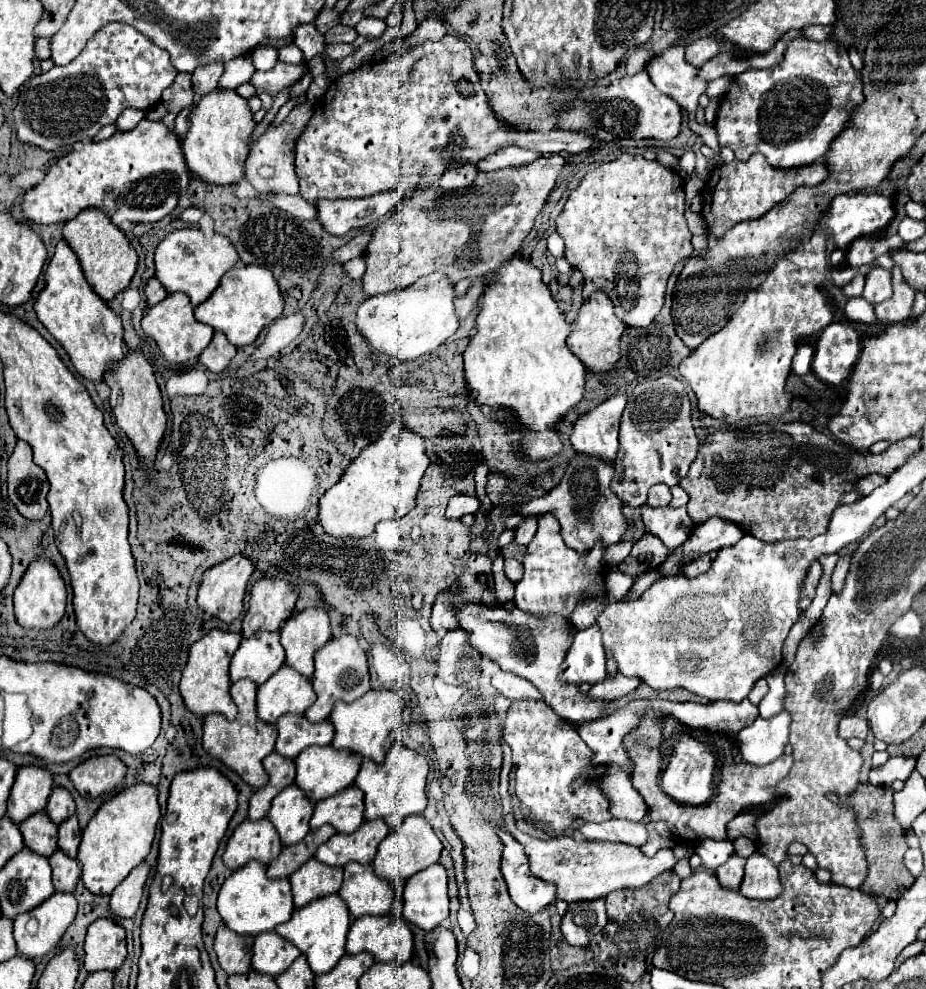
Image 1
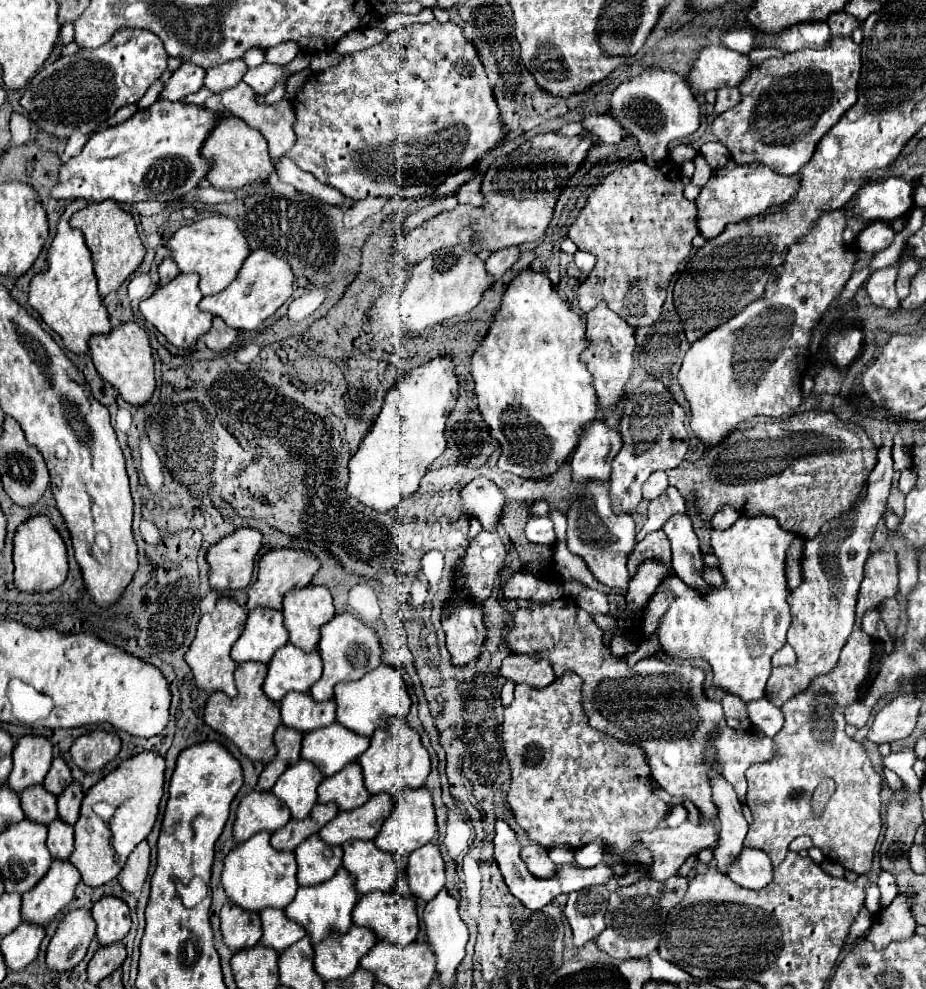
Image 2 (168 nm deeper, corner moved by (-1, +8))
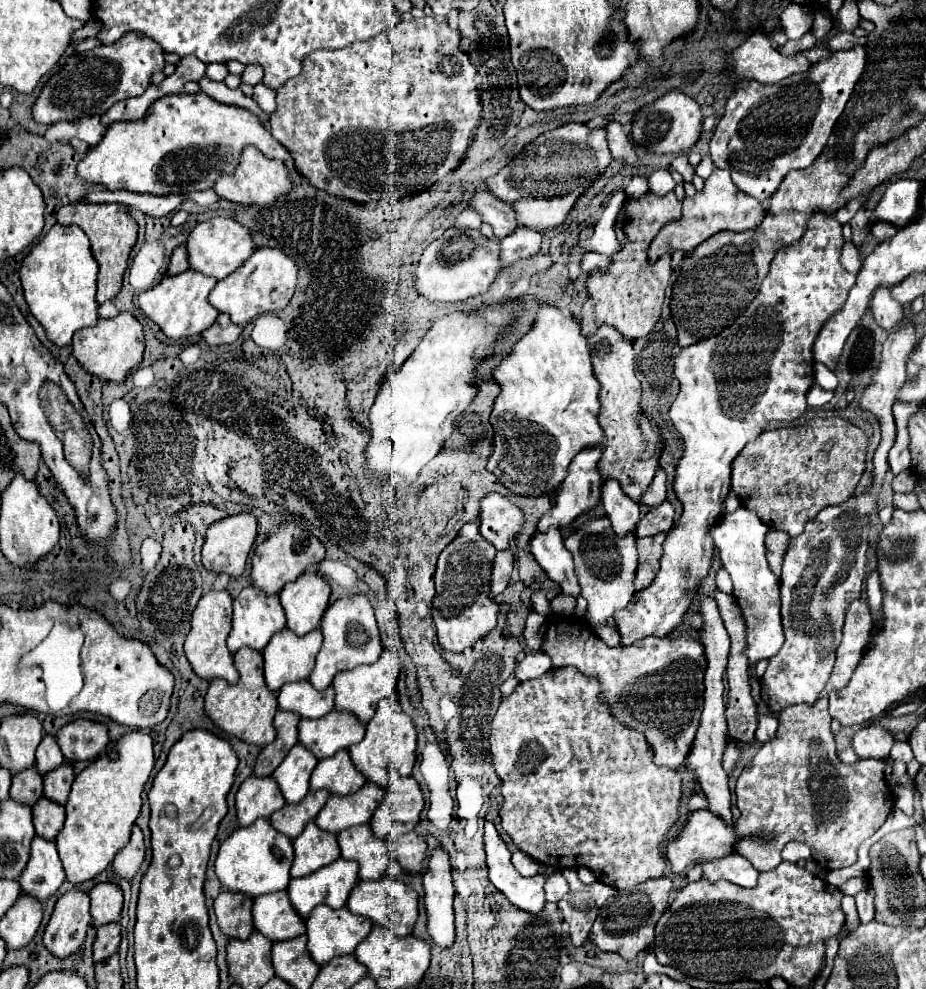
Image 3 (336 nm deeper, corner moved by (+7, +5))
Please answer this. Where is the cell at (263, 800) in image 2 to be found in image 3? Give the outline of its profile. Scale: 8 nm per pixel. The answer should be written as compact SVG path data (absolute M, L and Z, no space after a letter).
M250 776L236 794L238 826L248 826L258 818L270 818L284 806L284 798L272 778Z

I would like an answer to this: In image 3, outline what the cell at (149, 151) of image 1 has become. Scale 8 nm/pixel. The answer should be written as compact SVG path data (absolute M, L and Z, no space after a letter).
M202 90L198 94L172 94L156 100L140 122L116 122L108 126L102 140L76 166L76 176L106 190L130 190L154 196L174 194L174 184L184 194L208 190L220 174L234 170L240 150L248 144L272 160L288 162L288 150L248 110L214 102Z

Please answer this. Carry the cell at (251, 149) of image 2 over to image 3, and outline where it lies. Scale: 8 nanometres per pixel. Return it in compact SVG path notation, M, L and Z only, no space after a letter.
M246 146L240 154L240 162L236 166L236 170L232 174L222 174L216 184L212 186L212 190L234 204L270 204L276 198L280 198L282 194L286 194L292 188L290 182L290 174L286 170L286 166L282 162L272 162L270 158L266 158L258 148L254 146Z

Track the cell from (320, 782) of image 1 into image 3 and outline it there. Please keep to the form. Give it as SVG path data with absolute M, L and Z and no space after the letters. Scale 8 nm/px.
M332 710L324 718L316 722L300 722L298 724L298 740L310 750L316 760L324 760L334 756L338 750L348 750L364 738L366 726L356 726L352 718L344 718L344 714L336 714Z

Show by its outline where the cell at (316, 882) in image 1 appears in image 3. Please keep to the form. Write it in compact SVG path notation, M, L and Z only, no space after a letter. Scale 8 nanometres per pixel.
M310 822L304 832L292 840L292 844L296 856L290 870L292 878L304 878L340 858L336 836L324 834L324 830L320 830L314 822Z

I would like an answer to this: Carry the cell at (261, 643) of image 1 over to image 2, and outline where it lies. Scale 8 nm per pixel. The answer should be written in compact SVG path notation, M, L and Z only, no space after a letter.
M256 607L248 613L244 631L232 645L232 659L236 663L268 663L284 643L288 643L288 629L284 627L282 611Z

